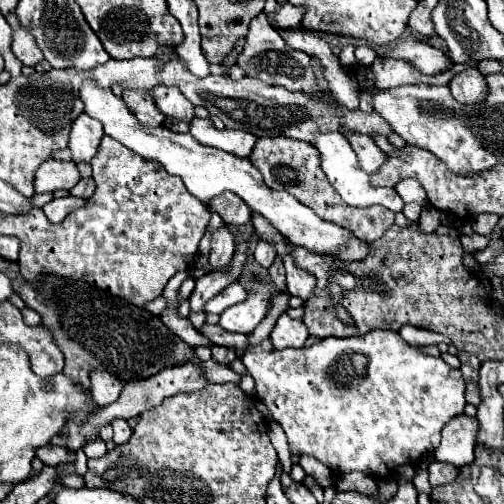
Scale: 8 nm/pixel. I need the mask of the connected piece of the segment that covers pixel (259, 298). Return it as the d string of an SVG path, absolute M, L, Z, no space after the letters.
M253 283L247 301L233 305L221 313L219 325L231 333L251 333L267 315L269 287L265 283Z

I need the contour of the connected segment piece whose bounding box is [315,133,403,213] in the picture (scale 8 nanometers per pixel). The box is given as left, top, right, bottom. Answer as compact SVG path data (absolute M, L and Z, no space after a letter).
M319 133L315 139L315 147L321 153L321 167L323 167L325 175L329 177L331 185L337 189L337 193L343 197L345 203L349 203L353 207L382 205L394 213L402 211L403 199L397 195L397 191L391 187L375 187L371 183L371 175L367 175L367 171L363 171L359 167L359 159L357 159L351 143L347 143L347 139L341 133Z

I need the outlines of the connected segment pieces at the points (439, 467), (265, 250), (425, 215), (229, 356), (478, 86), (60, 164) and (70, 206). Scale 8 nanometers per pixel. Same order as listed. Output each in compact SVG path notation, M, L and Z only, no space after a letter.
M433 461L429 465L429 483L431 487L439 487L439 485L445 485L445 483L451 483L455 477L457 477L457 469L451 467L449 463L439 463L439 461Z
M261 239L253 255L255 255L255 261L257 261L259 265L263 265L263 267L271 267L271 263L273 263L277 251L275 251L275 245L273 245L273 243Z
M426 206L422 210L418 223L419 228L423 231L423 233L433 232L441 224L439 211L431 206Z
M213 345L213 347L211 347L211 353L213 353L213 359L215 359L217 363L223 363L223 365L231 365L231 363L237 359L235 351L231 351L231 349L227 349L227 347L221 347L221 345Z
M465 69L449 81L451 93L459 103L477 103L487 95L485 77L479 69Z
M45 161L35 171L35 193L47 193L57 189L71 189L79 181L79 171L73 161Z
M69 195L65 199L53 199L47 205L43 205L41 209L45 211L45 215L47 215L47 219L51 223L61 223L69 213L73 213L75 209L79 209L83 205L85 205L85 199L79 199L79 197Z

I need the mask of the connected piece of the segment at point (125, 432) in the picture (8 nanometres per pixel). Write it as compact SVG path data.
M115 419L115 423L111 423L111 425L113 425L113 431L115 431L115 435L113 435L113 443L115 443L115 445L123 445L123 443L127 443L129 437L131 437L131 427L127 425L127 421L123 421L123 419Z

